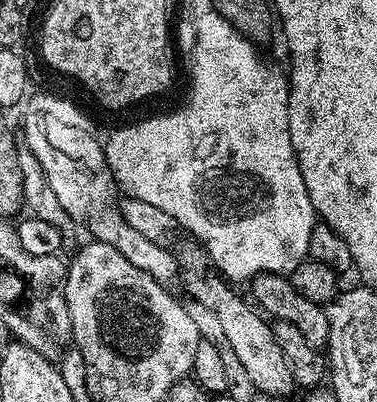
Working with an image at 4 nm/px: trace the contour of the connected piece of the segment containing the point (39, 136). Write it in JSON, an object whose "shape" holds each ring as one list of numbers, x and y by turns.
{"shape":[[38,93,30,99,24,105,26,114,22,117,20,137,24,148,32,151,36,163,41,167,48,187,56,199,60,199,60,207,64,207,67,218,83,225,93,240,103,241,108,247,116,247,116,251,120,251,120,255,124,255,132,267,144,271,144,275,152,275,160,287,177,290,180,285,180,263,175,254,173,257,165,245,144,239,136,227,126,222,121,208,117,204,113,205,116,182,110,172,110,164,106,161,103,142,100,137,98,141,89,119,72,102,54,93]]}

